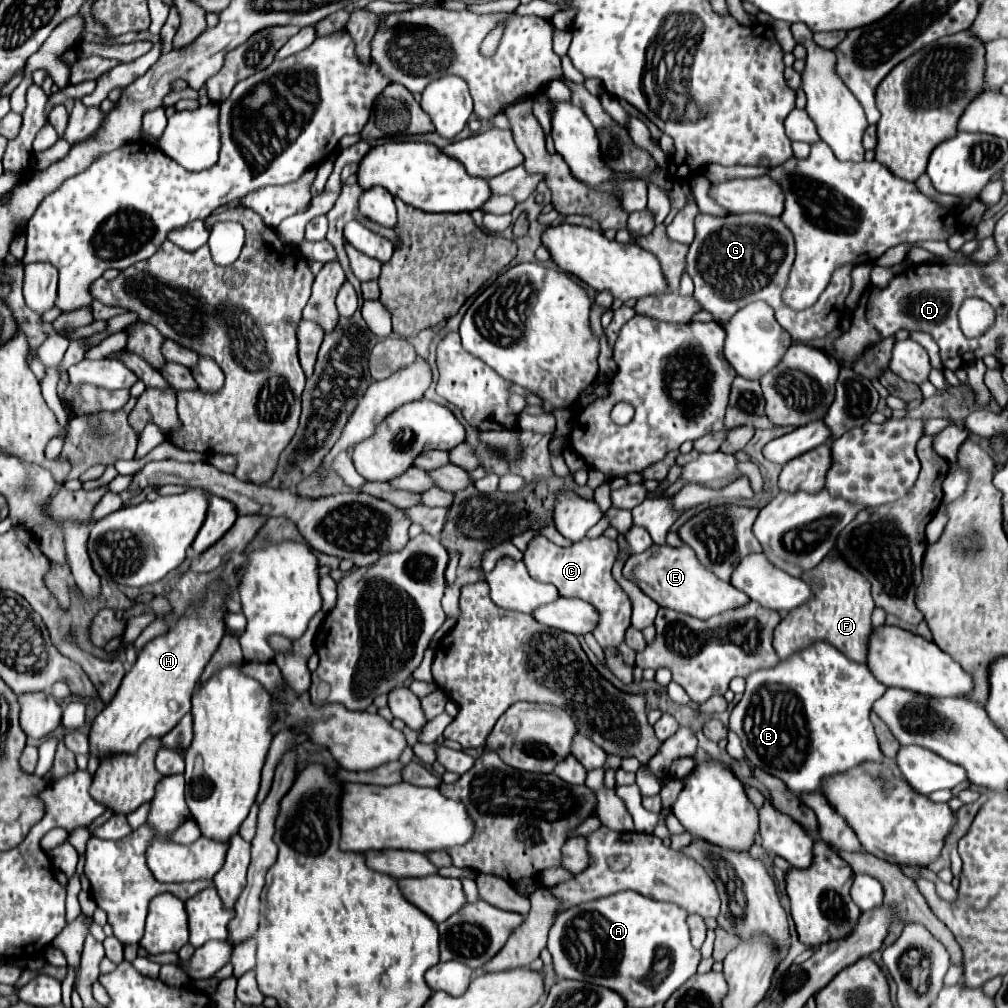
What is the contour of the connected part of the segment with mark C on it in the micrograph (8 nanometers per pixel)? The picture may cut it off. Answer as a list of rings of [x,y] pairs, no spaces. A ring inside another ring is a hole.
[[[534,536],[524,552],[524,564],[530,576],[538,582],[550,582],[558,588],[560,596],[566,598],[580,598],[598,608],[598,626],[592,630],[598,644],[606,648],[618,648],[624,642],[624,634],[630,626],[630,612],[632,604],[620,584],[612,578],[612,564],[618,556],[618,542],[606,536],[598,536],[594,540],[584,538],[568,548],[556,546],[544,536]]]

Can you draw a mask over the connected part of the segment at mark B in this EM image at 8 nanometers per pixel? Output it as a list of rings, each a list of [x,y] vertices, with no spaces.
[[[814,642],[814,646],[808,646],[802,654],[794,654],[794,658],[786,658],[786,662],[746,678],[746,692],[730,712],[728,728],[742,740],[742,748],[752,766],[780,778],[794,794],[814,792],[828,774],[846,772],[866,760],[884,760],[874,726],[868,718],[874,700],[884,692],[886,686],[870,674],[866,664],[850,662],[828,642]]]

